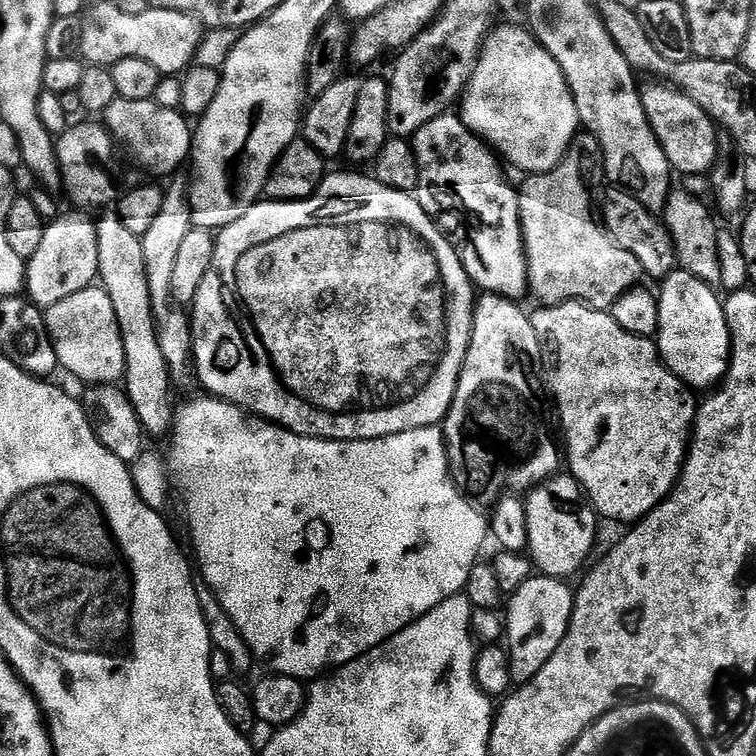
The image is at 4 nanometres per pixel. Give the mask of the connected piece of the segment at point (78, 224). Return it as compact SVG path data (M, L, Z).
M76 215L80 216L60 216L53 222L53 224L52 221L45 223L44 233L42 234L42 240L39 243L38 248L34 250L30 259L26 261L26 267L24 270L24 287L26 289L26 296L27 299L31 300L32 303L41 310L54 306L54 302L62 302L62 298L70 298L70 294L78 294L78 290L93 287L93 285L97 283L100 271L98 270L98 238L96 237L96 226L91 219L88 221L87 218L84 217L87 215Z

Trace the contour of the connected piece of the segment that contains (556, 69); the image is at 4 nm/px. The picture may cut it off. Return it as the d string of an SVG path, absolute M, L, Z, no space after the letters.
M496 26L489 32L480 47L476 69L462 97L463 104L462 119L470 131L491 145L501 157L504 155L514 167L521 168L524 174L548 172L551 168L559 166L561 160L569 155L568 147L576 136L576 128L581 127L572 91L568 88L556 56L537 43L524 26L520 28Z

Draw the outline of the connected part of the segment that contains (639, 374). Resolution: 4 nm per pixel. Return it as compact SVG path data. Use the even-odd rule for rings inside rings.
M579 302L556 304L553 308L540 306L535 310L537 312L533 311L531 318L534 330L540 335L539 363L542 365L542 383L547 395L554 401L555 415L556 412L560 415L560 428L564 431L562 444L566 449L566 468L572 471L573 477L571 476L571 479L579 485L583 495L587 497L593 509L603 519L605 516L608 520L621 520L622 523L628 524L624 526L635 525L637 522L643 520L645 516L650 515L674 491L684 467L686 437L694 427L698 411L698 400L692 397L695 395L689 391L686 385L661 360L660 349L657 348L655 339L647 336L635 336L626 330L622 330L622 326L618 326L618 322L614 322L611 311L590 308L588 305Z

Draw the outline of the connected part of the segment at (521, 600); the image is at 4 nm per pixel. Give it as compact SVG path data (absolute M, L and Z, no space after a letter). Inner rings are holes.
M534 574L507 597L506 647L513 685L529 684L538 670L550 662L554 650L562 646L562 638L566 638L566 630L570 626L574 603L574 588L568 584L571 583L554 576Z

